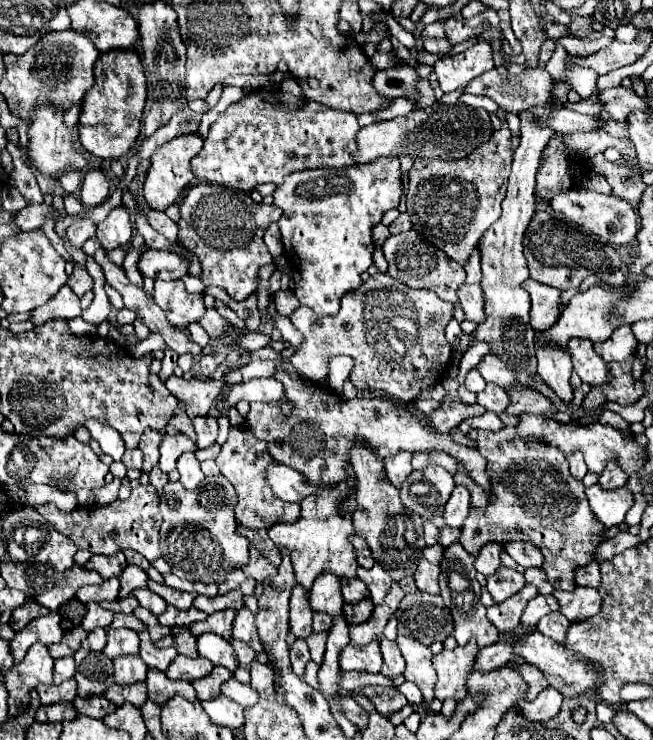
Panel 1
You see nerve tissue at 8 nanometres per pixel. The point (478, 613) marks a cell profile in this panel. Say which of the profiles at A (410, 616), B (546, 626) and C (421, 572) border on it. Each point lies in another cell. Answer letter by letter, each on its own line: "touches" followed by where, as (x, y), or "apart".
A: touches (449, 611)
B: apart
C: touches (438, 579)

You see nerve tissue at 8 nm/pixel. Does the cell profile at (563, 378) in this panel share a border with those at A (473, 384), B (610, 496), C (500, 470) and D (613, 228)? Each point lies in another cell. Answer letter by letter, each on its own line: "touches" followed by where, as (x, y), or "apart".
A: apart
B: apart
C: apart
D: apart

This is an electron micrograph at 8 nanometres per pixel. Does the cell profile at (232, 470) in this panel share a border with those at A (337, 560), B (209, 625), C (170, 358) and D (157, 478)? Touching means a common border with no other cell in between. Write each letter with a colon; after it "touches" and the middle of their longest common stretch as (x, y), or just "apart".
A: touches (288, 522)
B: apart
C: apart
D: apart

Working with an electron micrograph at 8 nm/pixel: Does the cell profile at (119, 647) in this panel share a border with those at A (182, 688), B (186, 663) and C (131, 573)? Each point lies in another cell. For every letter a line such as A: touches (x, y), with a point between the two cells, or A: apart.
A: apart
B: apart
C: apart

